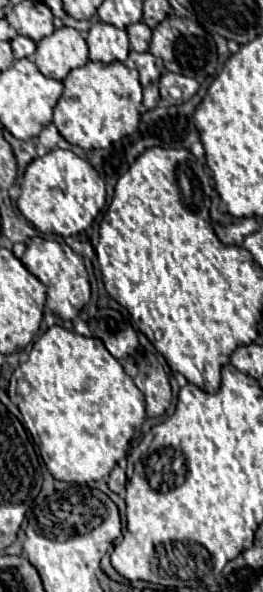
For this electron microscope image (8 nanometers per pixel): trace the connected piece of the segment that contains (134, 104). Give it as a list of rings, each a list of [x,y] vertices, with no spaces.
[[[85,63],[73,69],[63,79],[65,91],[55,105],[53,125],[65,137],[67,143],[81,149],[105,149],[111,143],[131,135],[139,125],[141,107],[141,83],[137,71],[127,69],[123,63]]]

